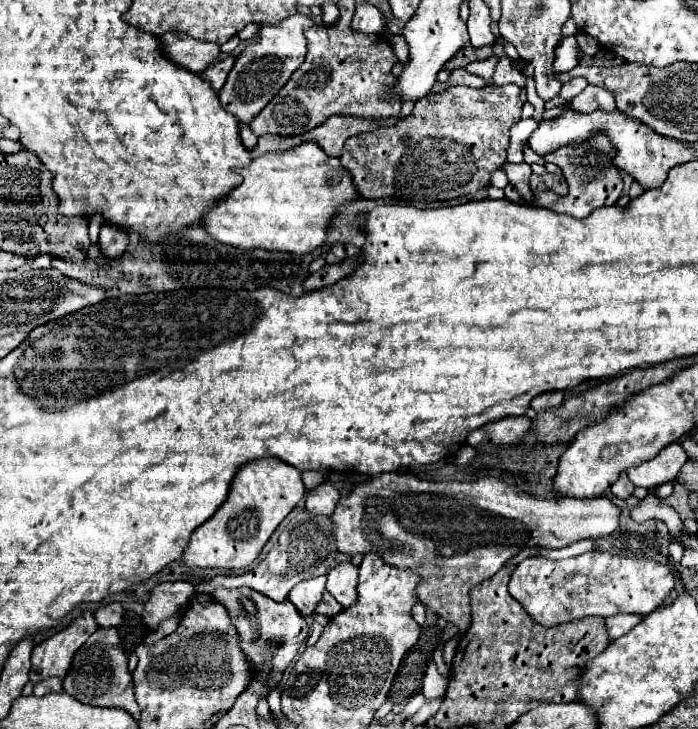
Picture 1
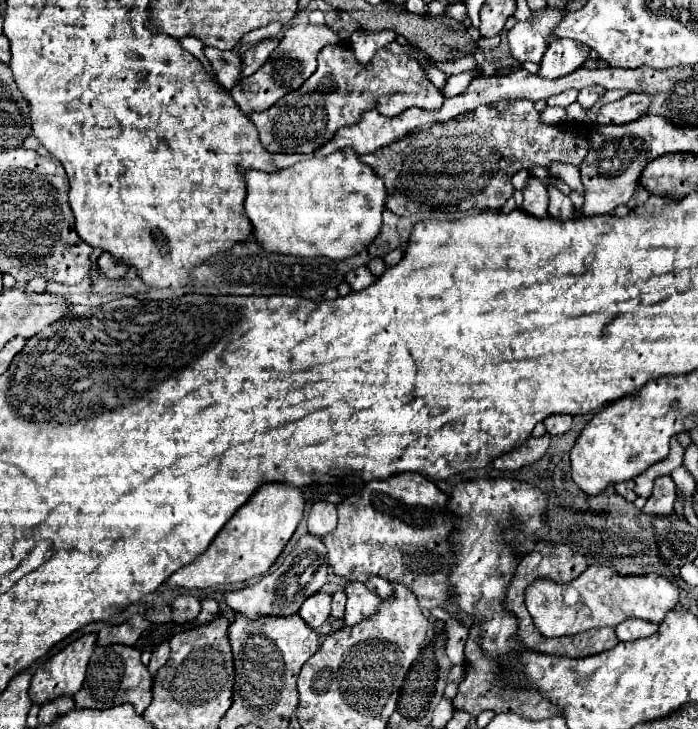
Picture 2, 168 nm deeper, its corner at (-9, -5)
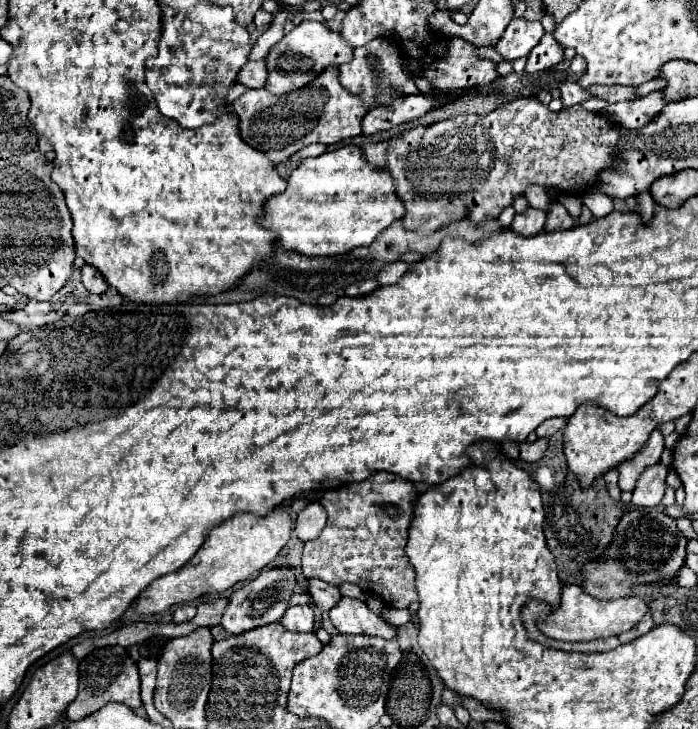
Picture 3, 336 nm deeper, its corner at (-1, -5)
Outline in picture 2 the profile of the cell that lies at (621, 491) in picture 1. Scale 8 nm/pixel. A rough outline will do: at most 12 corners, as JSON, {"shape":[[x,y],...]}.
{"shape":[[634,480],[618,482],[616,492],[634,502]]}

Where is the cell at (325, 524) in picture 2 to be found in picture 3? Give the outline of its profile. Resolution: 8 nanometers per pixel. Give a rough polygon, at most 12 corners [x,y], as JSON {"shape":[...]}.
{"shape":[[308,504],[296,518],[294,532],[302,542],[320,536],[326,510]]}

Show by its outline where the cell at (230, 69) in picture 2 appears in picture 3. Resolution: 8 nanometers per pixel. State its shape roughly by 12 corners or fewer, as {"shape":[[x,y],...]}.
{"shape":[[246,62],[238,82],[246,88],[262,88],[266,80],[264,62]]}

